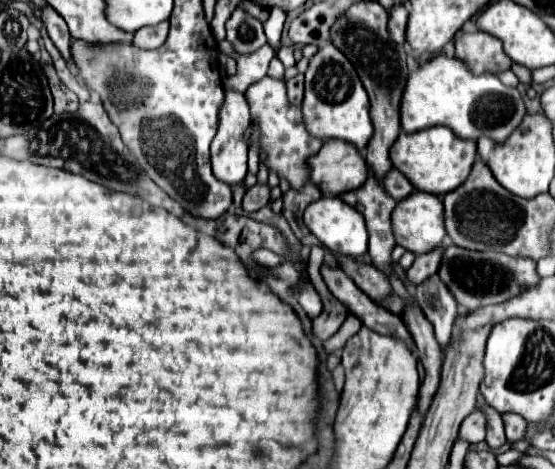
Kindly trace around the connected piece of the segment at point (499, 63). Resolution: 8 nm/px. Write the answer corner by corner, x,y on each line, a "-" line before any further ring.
472,20
463,25
461,33
456,40
456,58
474,70
474,74
498,74
510,70
512,60
504,54
498,38
472,27

